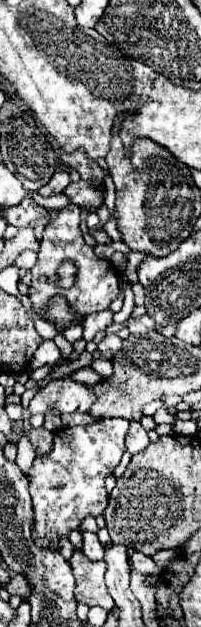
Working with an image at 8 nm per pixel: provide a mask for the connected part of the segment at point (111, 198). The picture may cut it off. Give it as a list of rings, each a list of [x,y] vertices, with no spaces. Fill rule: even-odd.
[[[105,172],[104,180],[106,186],[106,195],[104,199],[104,204],[107,206],[110,215],[112,216],[115,209],[115,202],[116,202],[115,185],[113,183],[111,176],[107,172]]]

